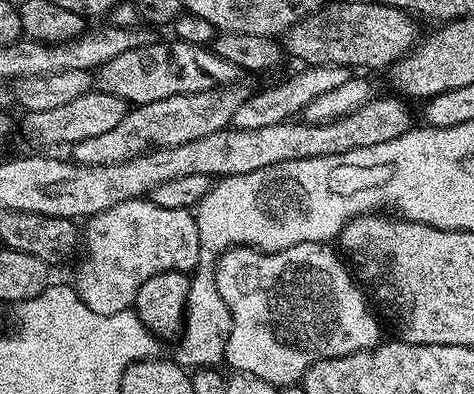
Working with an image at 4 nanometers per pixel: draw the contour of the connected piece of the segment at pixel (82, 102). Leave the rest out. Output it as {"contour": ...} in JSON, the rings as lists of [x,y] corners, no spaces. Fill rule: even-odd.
{"contour":[[[90,89],[79,97],[75,97],[75,101],[67,101],[67,105],[59,105],[55,109],[47,109],[47,113],[39,113],[38,111],[25,111],[21,119],[21,143],[33,153],[41,153],[45,147],[65,147],[83,141],[87,137],[99,137],[99,133],[108,133],[110,129],[115,129],[115,125],[119,125],[119,121],[123,121],[123,117],[128,113],[130,104],[119,96],[111,94],[109,91],[102,89]]]}

